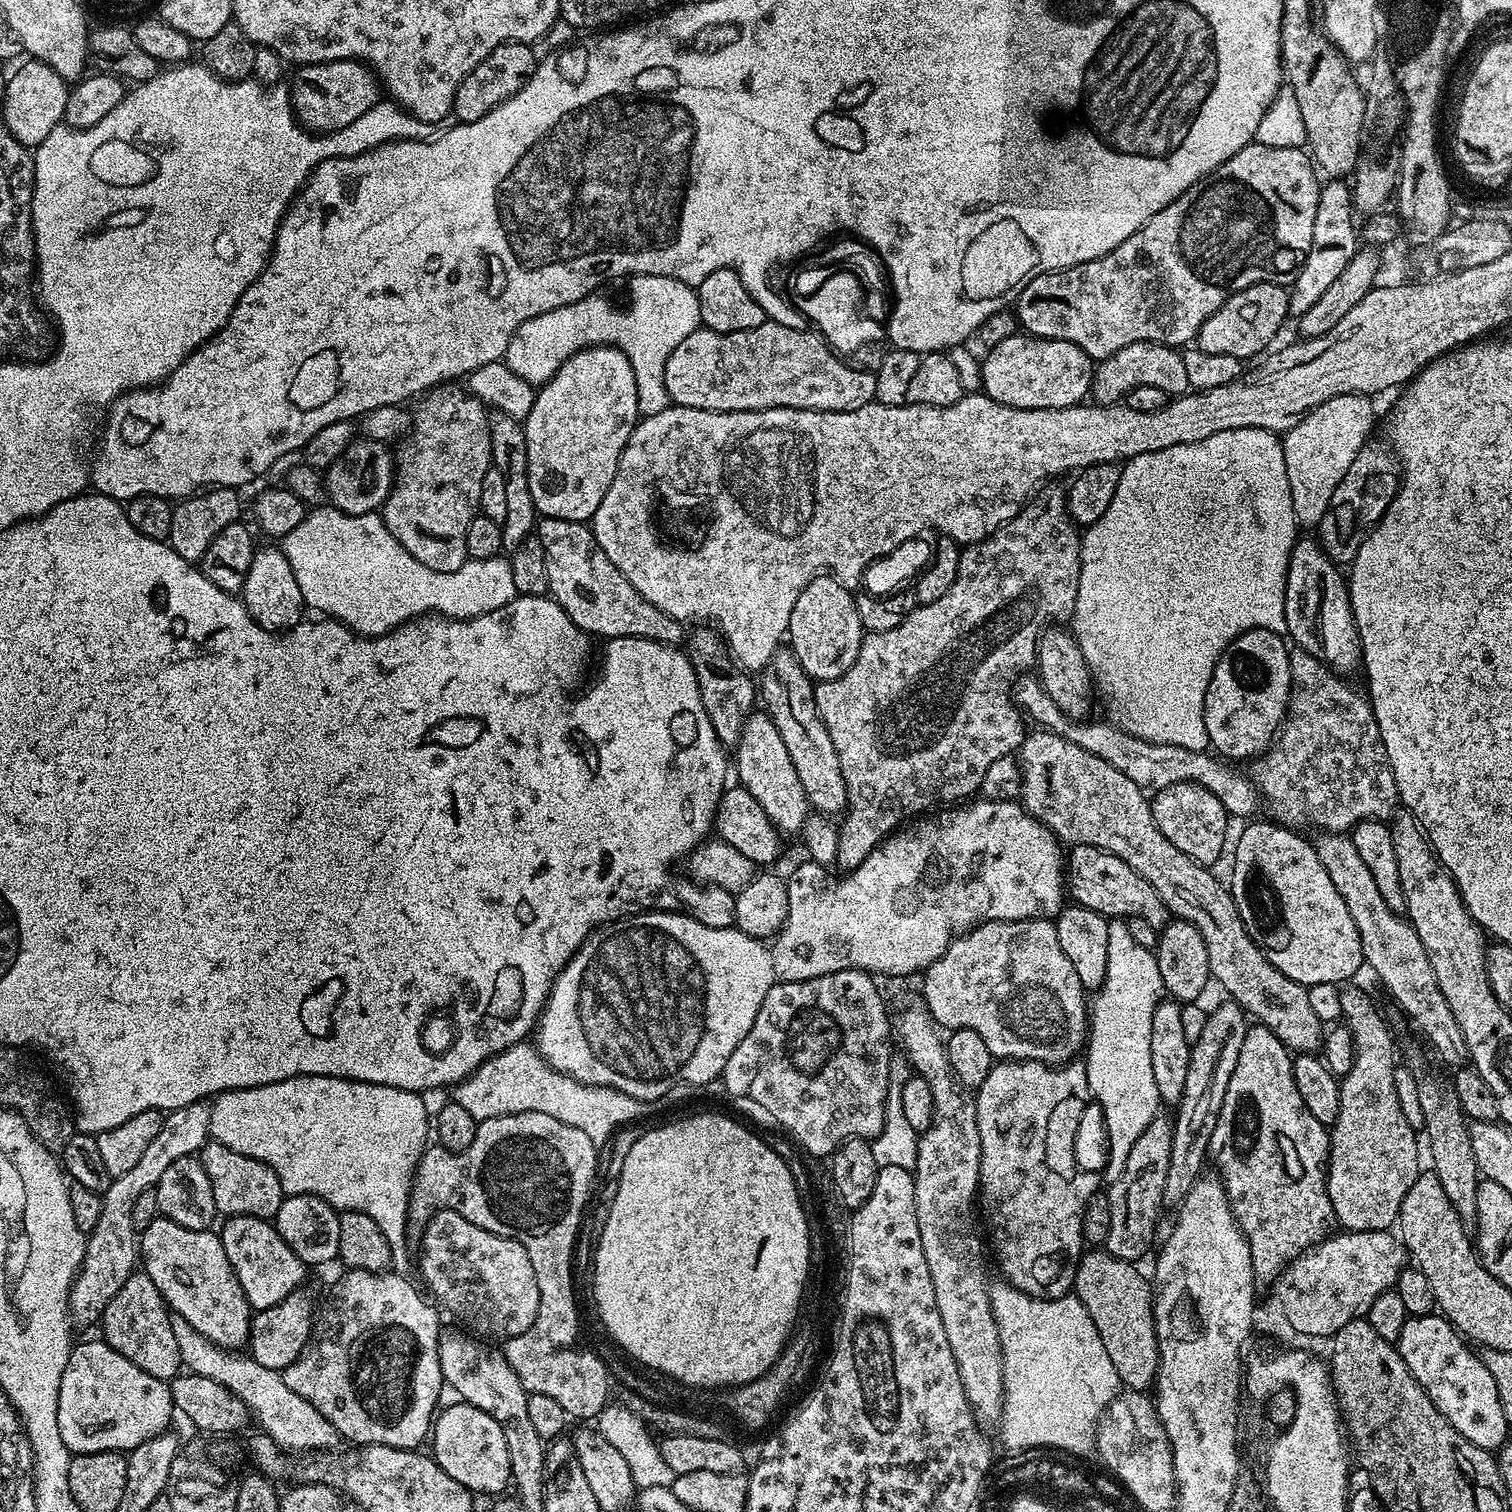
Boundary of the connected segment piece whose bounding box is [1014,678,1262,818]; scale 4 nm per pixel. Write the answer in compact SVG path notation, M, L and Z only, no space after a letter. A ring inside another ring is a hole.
M1031 679L1022 681L1017 688L1014 688L1014 703L1021 713L1031 723L1032 720L1036 723L1033 725L1077 744L1082 750L1088 750L1090 754L1098 754L1098 758L1102 758L1102 762L1110 762L1110 766L1114 766L1114 770L1122 770L1122 774L1126 774L1126 778L1130 778L1130 782L1134 782L1139 788L1157 793L1166 786L1174 786L1178 782L1200 784L1206 790L1210 790L1210 794L1214 794L1214 798L1218 798L1218 802L1222 802L1222 806L1232 818L1236 818L1236 816L1252 818L1255 817L1252 815L1259 810L1260 804L1262 808L1262 797L1256 791L1251 779L1245 775L1244 777L1235 776L1228 769L1231 767L1223 759L1208 752L1195 752L1180 746L1150 744L1145 740L1134 738L1128 732L1121 731L1112 722L1092 724L1093 722L1070 720L1068 716L1058 710L1058 706L1054 706L1050 694L1044 692L1044 687L1040 685L1039 679Z

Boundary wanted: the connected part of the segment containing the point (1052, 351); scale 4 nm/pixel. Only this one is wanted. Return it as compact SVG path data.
M1017 334L987 349L980 369L982 392L1011 408L1069 408L1092 391L1094 361L1074 342Z

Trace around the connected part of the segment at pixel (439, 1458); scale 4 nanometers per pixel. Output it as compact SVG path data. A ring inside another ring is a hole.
M463 1402L455 1403L435 1417L430 1429L431 1455L454 1482L462 1482L469 1492L485 1492L488 1498L495 1497L503 1493L512 1480L506 1434L502 1434L502 1426L498 1426L490 1414Z

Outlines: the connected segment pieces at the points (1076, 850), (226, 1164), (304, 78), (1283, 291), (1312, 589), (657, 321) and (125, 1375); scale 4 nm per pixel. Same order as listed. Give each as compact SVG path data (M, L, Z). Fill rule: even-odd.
M1073 844L1066 856L1066 884L1077 905L1082 908L1095 907L1097 912L1109 918L1142 918L1149 930L1165 928L1170 923L1168 907L1158 898L1158 890L1146 882L1122 858L1110 854L1101 848ZM1092 884L1096 884L1096 893L1092 896Z
M209 1139L200 1149L198 1159L206 1170L206 1178L210 1178L214 1206L221 1217L253 1216L271 1221L278 1214L278 1206L282 1206L285 1194L282 1182L278 1182L278 1174L274 1174L270 1166L254 1158L246 1158L246 1154L238 1154L230 1150L230 1146L214 1139Z
M339 60L325 64L309 64L295 69L290 83L292 110L297 120L313 134L337 132L362 118L366 110L381 103L382 85L376 73L357 60Z
M1251 284L1246 290L1235 292L1204 323L1195 338L1195 347L1206 354L1230 354L1241 362L1248 362L1251 356L1259 357L1279 334L1284 320L1289 319L1288 294L1289 289L1283 284Z
M1297 539L1296 545L1288 559L1288 573L1286 574L1286 626L1287 635L1292 636L1291 643L1297 648L1314 654L1327 668L1331 668L1337 674L1348 674L1361 667L1362 657L1360 654L1360 635L1354 622L1352 603L1348 597L1348 586L1345 577L1340 576L1341 569L1332 563L1320 547L1319 539Z
M633 276L627 284L628 305L625 308L615 308L606 297L593 294L570 306L558 306L558 310L538 314L538 318L530 318L530 322L522 322L522 326L518 326L518 330L510 338L510 346L504 351L503 362L518 378L533 386L544 385L570 357L587 348L622 350L630 364L636 364L636 372L656 372L659 368L666 368L664 356L674 354L674 346L690 338L690 334L694 334L696 329L701 327L696 288L665 276Z
M102 1338L73 1345L58 1398L58 1430L73 1455L132 1451L167 1431L172 1414L172 1396L165 1381L139 1370Z

